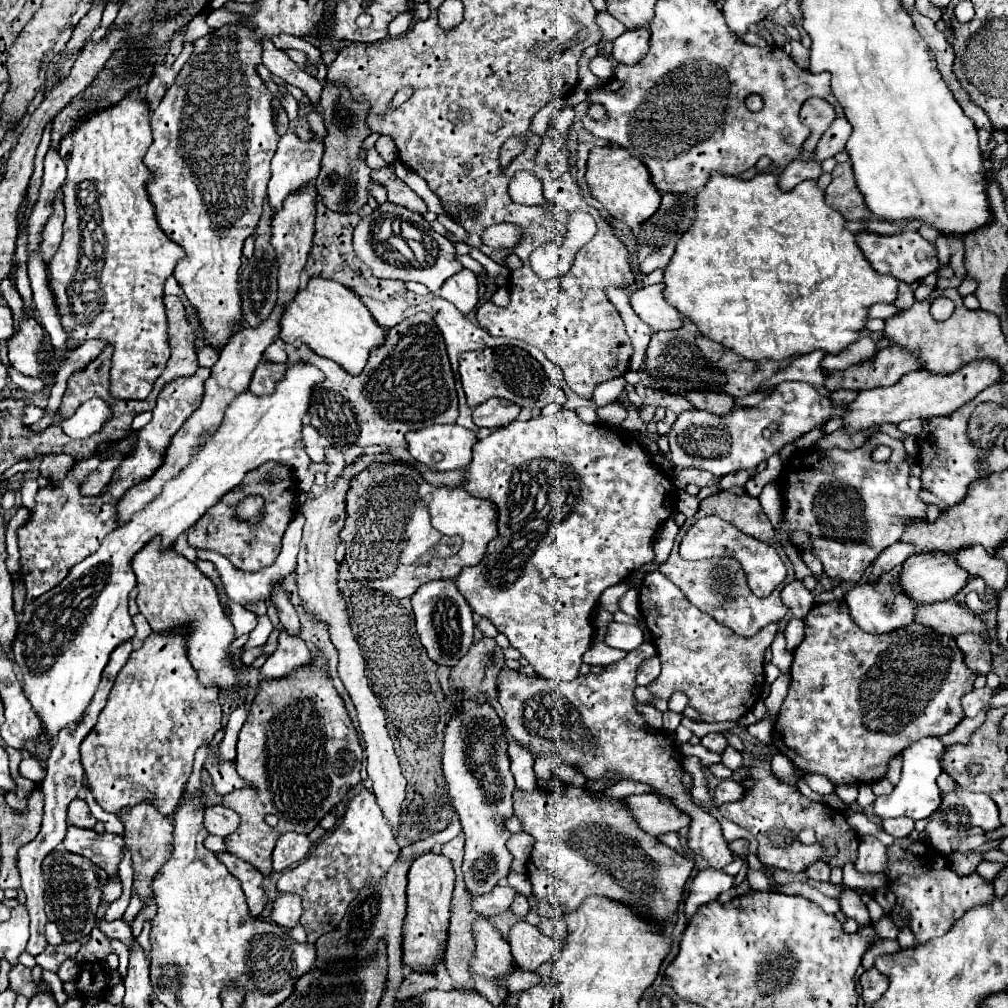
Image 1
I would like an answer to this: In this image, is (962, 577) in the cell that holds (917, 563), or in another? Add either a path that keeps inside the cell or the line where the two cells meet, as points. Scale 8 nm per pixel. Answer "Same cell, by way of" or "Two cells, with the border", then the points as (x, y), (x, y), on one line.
Same cell, by way of (939, 575)

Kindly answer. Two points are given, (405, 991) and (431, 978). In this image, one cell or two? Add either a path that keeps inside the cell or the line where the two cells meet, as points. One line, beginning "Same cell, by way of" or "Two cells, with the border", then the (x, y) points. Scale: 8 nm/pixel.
Same cell, by way of (418, 986)

